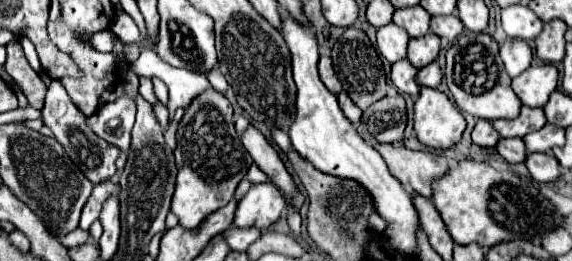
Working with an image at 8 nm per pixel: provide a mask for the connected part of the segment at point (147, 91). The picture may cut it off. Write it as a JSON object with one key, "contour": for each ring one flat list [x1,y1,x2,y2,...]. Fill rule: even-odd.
{"contour":[[141,77,139,82,140,87,138,91,143,96,143,99,149,101,149,103,155,103,157,97,155,97,155,93,153,93,153,83,151,83,151,80,149,78]]}

